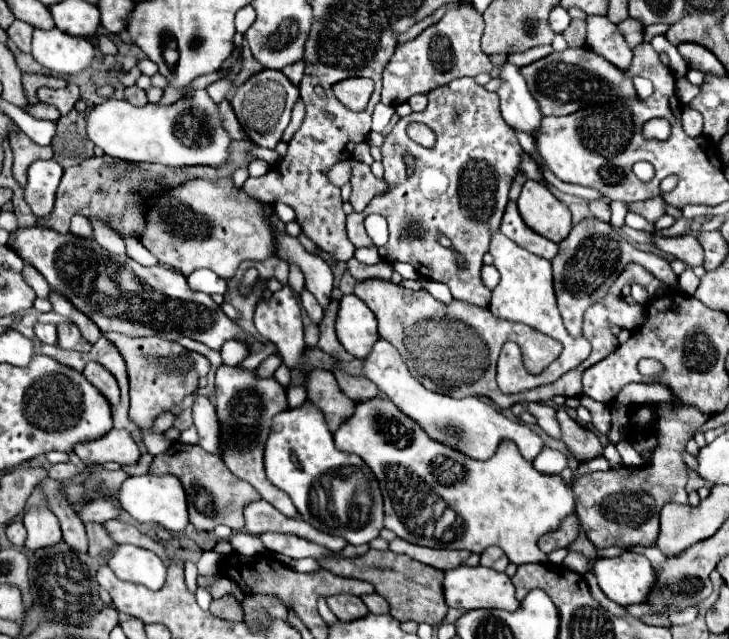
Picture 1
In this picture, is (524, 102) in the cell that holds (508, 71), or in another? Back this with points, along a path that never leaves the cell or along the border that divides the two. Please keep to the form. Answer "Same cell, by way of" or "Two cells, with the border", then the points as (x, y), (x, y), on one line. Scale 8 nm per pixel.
Same cell, by way of (517, 87)

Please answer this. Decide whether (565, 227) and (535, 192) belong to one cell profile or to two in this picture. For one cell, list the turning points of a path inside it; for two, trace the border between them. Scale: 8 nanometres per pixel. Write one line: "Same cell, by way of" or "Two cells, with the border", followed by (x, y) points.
Same cell, by way of (536, 199)

